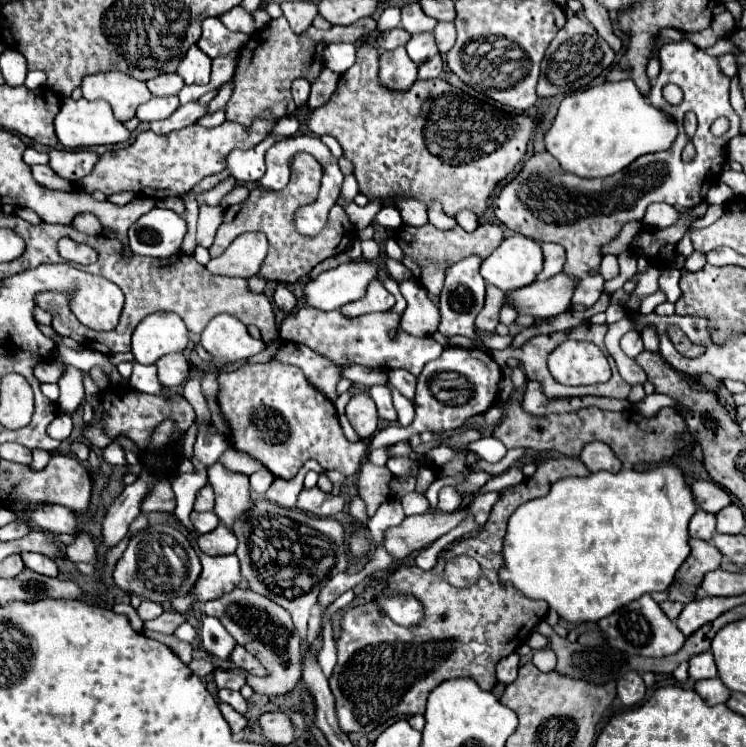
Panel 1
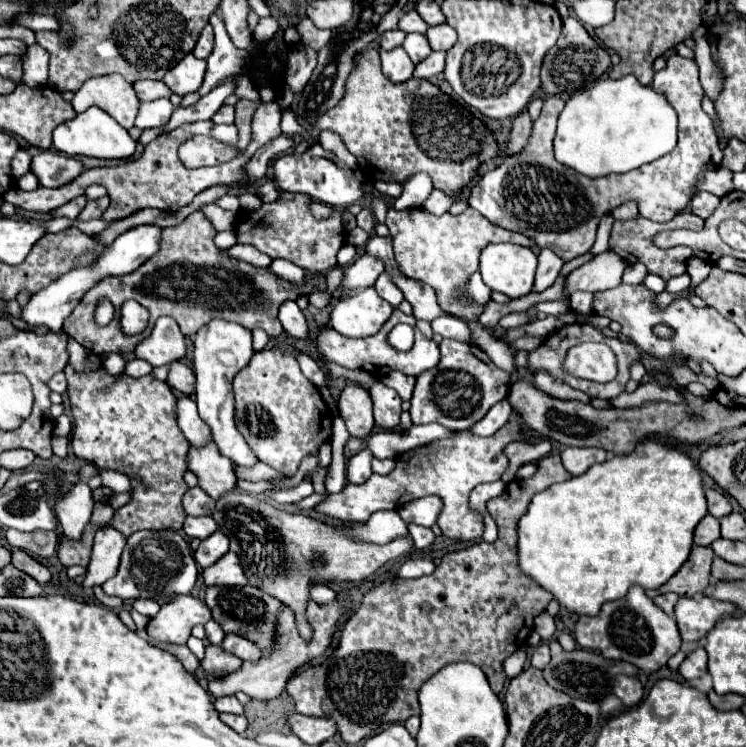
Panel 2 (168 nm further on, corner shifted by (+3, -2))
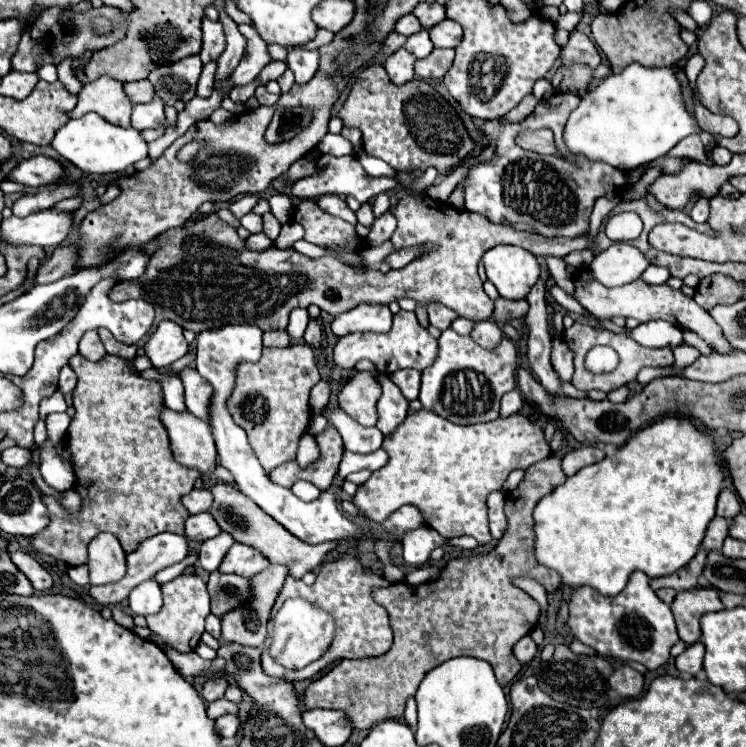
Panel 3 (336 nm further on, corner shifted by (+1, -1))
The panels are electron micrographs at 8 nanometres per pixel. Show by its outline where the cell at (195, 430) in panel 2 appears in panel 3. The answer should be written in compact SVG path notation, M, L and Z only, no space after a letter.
M150 368L150 370L144 370L140 372L144 378L156 378L156 380L162 380L162 390L164 390L164 400L166 400L166 406L174 412L186 412L186 404L184 404L184 388L182 388L182 382L176 374L170 374L170 372L158 372L156 368Z

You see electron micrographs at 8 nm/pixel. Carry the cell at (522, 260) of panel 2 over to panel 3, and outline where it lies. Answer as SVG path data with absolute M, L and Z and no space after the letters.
M494 246L494 248L484 252L482 262L486 268L488 280L498 288L500 296L508 298L508 300L526 298L526 294L530 292L530 288L534 286L534 282L540 276L540 264L538 264L536 256L532 252L520 248L520 246Z

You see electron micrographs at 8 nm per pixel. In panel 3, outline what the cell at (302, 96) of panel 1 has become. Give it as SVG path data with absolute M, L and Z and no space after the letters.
M300 46L288 50L288 68L294 72L298 84L306 84L318 70L318 50L304 50Z

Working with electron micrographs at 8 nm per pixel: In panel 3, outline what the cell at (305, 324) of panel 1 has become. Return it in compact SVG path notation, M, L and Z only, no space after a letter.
M400 310L396 316L394 316L394 326L388 334L348 334L348 336L342 336L338 338L336 346L334 346L334 362L346 370L354 368L356 362L360 362L362 358L370 360L376 370L380 374L386 374L390 376L392 372L400 370L400 368L414 368L414 370L424 370L426 366L434 364L438 356L438 340L432 338L428 334L426 328L420 326L418 318L414 312L406 312L406 310Z

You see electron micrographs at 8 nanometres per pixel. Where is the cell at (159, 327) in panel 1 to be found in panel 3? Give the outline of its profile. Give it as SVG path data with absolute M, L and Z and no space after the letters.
M164 320L158 324L156 332L150 336L150 340L144 346L146 356L150 358L154 368L168 368L178 358L186 356L188 342L182 334L182 328L170 320Z

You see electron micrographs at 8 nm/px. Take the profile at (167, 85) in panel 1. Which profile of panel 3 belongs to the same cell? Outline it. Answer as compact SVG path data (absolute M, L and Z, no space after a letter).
M138 80L138 82L128 82L124 84L124 90L128 94L128 98L132 100L132 104L140 104L140 102L150 102L156 94L154 94L154 86L150 84L150 80Z

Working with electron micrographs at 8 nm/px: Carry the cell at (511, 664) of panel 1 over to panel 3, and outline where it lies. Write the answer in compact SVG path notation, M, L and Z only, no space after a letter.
M524 636L516 646L514 646L514 656L520 664L528 664L536 654L536 644L530 636Z

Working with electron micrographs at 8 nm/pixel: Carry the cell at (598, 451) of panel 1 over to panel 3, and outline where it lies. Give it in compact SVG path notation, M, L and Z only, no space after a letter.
M580 446L572 452L568 452L564 458L562 458L562 468L566 472L566 476L574 476L580 468L584 466L590 466L590 464L596 464L604 458L604 450L598 448L598 446Z

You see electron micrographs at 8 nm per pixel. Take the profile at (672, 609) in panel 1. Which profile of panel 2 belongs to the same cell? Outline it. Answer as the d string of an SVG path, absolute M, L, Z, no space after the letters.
M662 593L662 595L656 595L656 597L654 597L654 603L656 603L660 609L664 609L664 613L668 613L668 615L674 615L674 605L676 605L676 601L678 601L678 595L676 595L676 593Z

